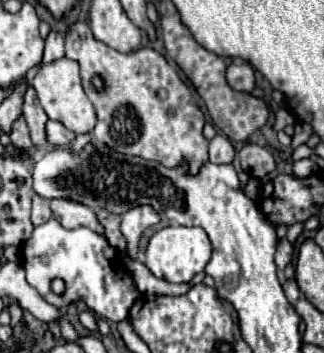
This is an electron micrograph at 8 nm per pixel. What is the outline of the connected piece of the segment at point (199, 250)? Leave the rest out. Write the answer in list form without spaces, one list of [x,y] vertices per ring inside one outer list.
[[[167,226],[155,232],[147,244],[145,266],[167,282],[191,282],[195,274],[203,272],[205,264],[211,258],[211,244],[203,228],[187,228],[187,226]]]

